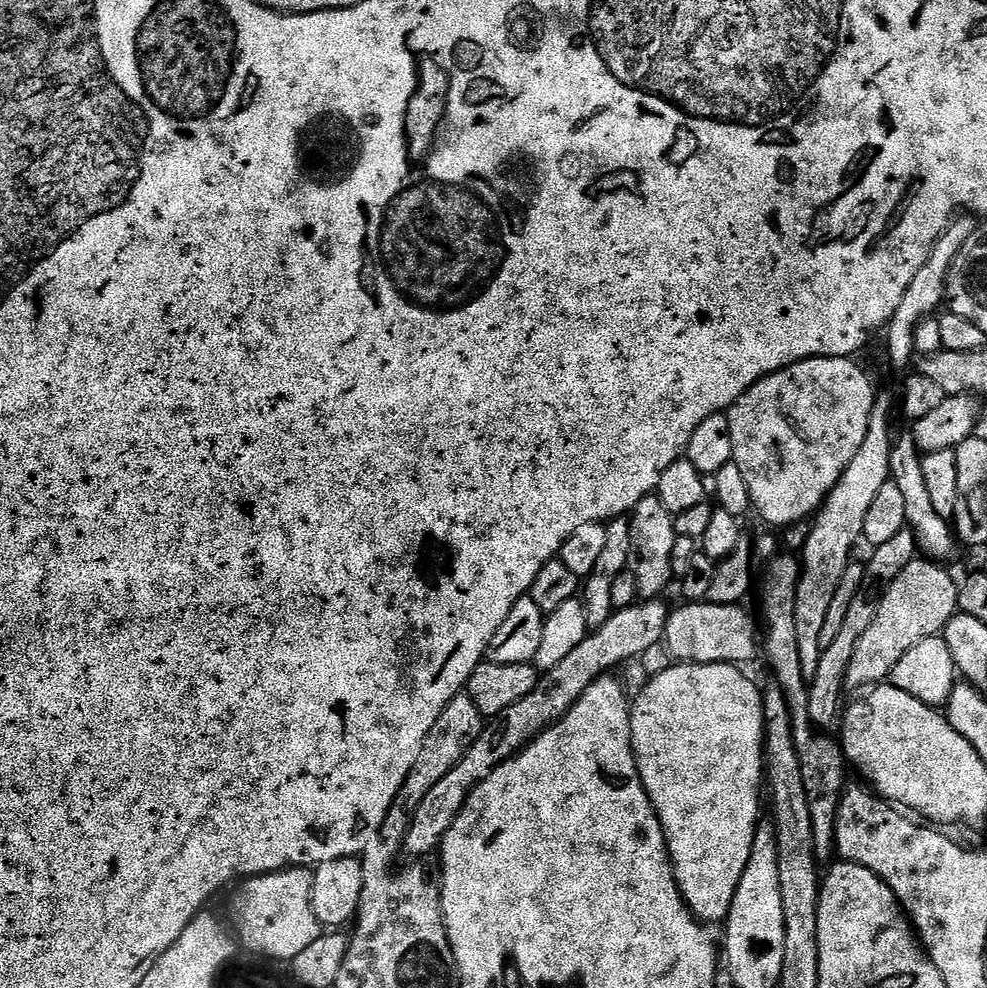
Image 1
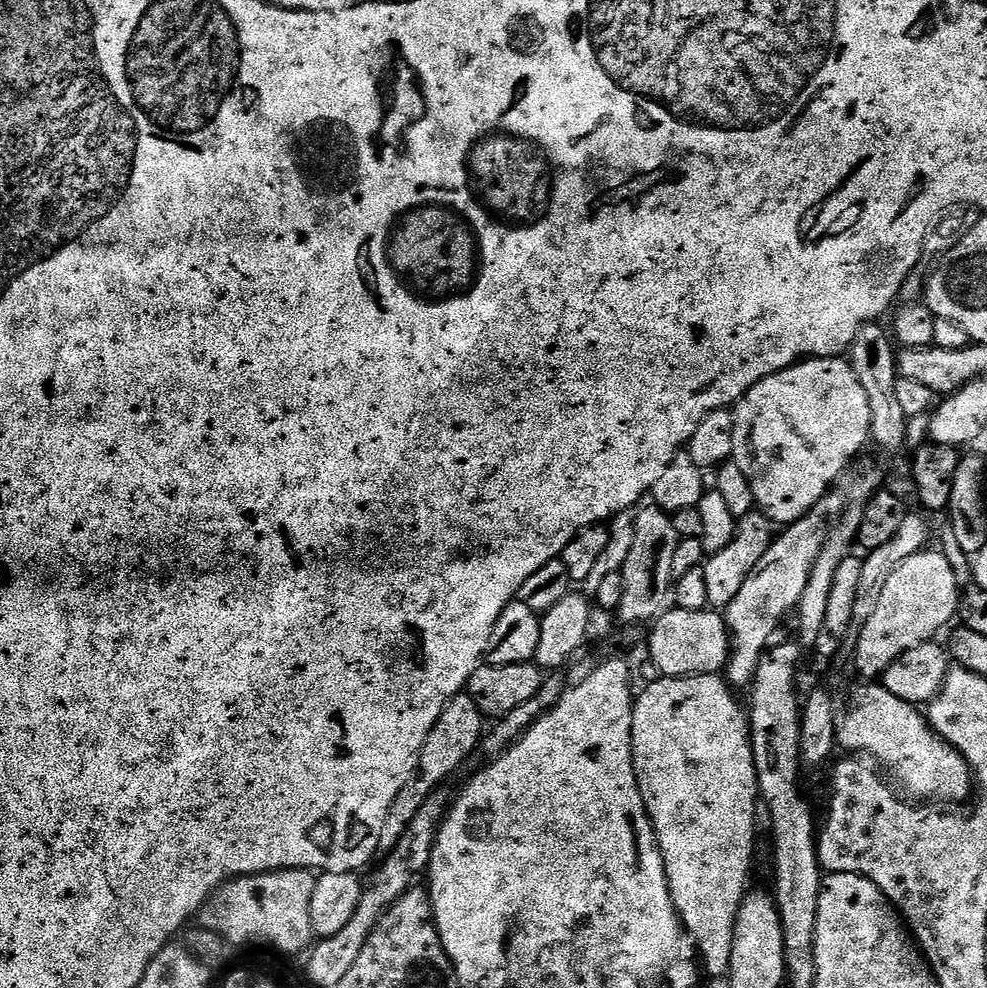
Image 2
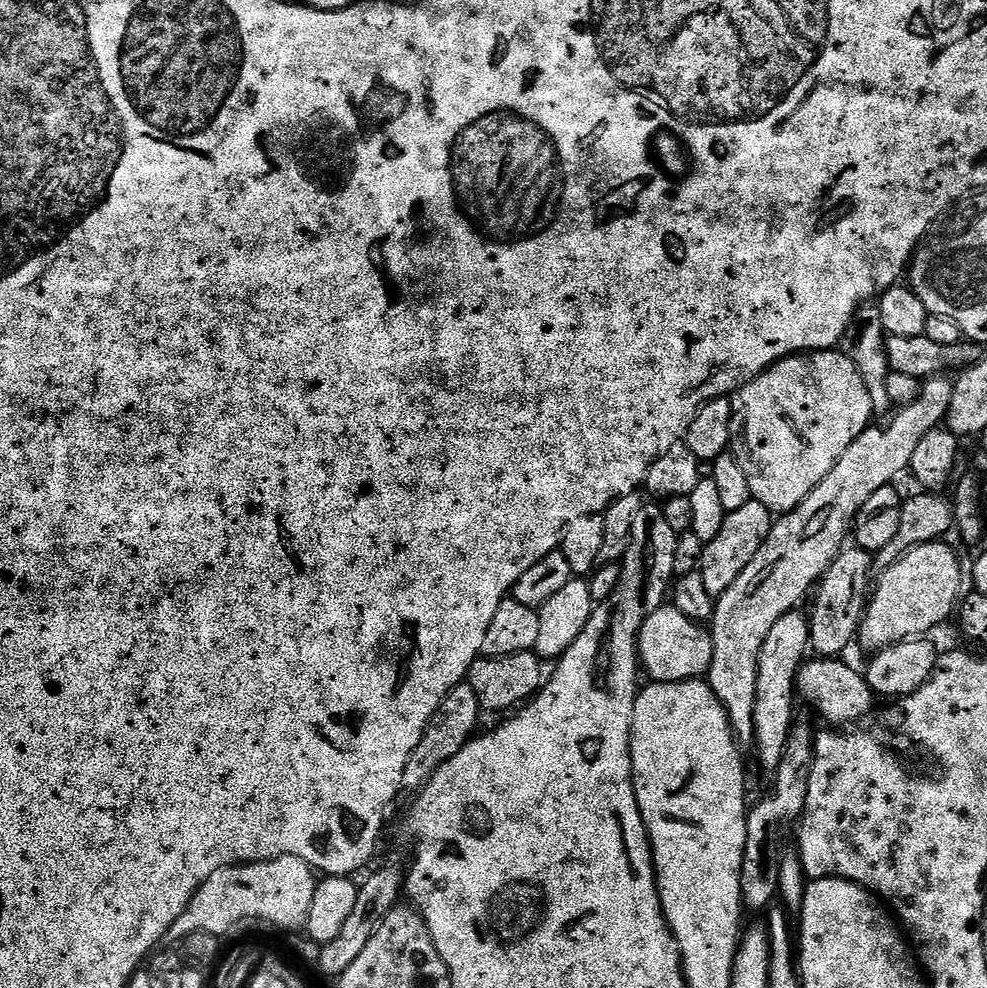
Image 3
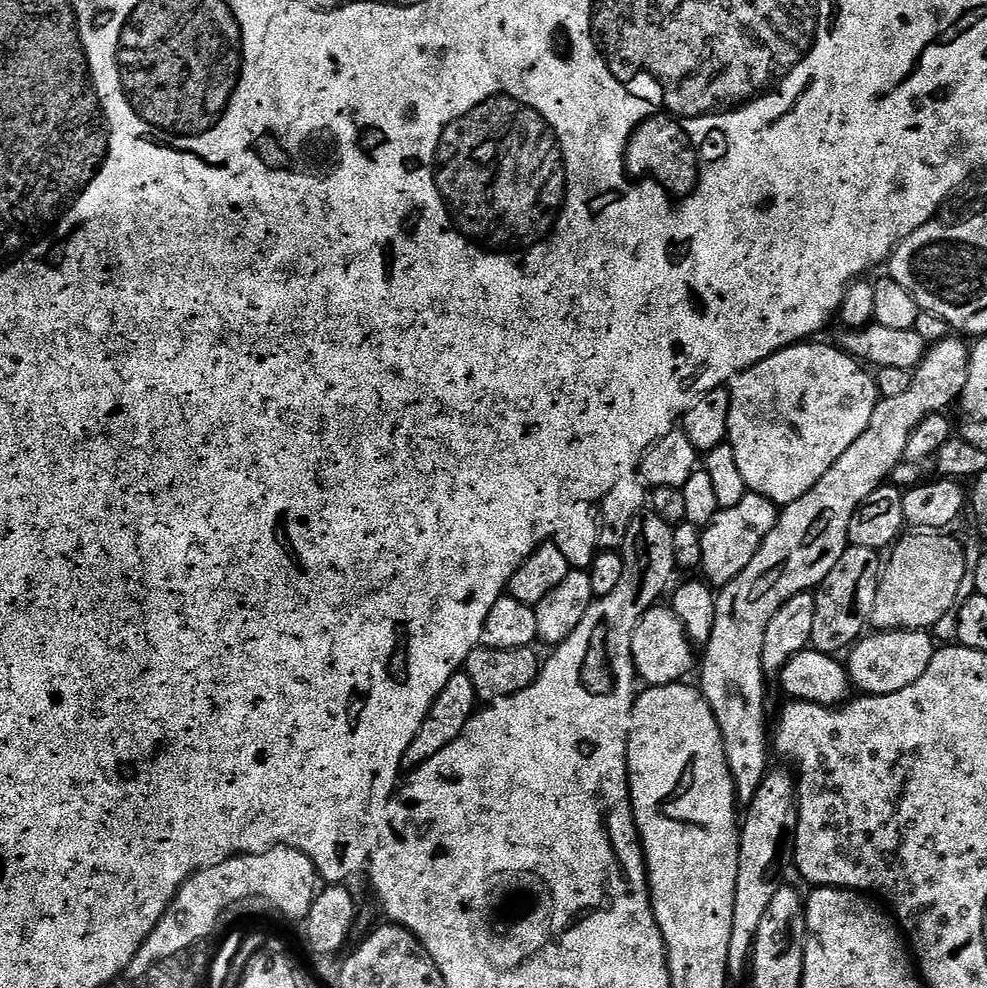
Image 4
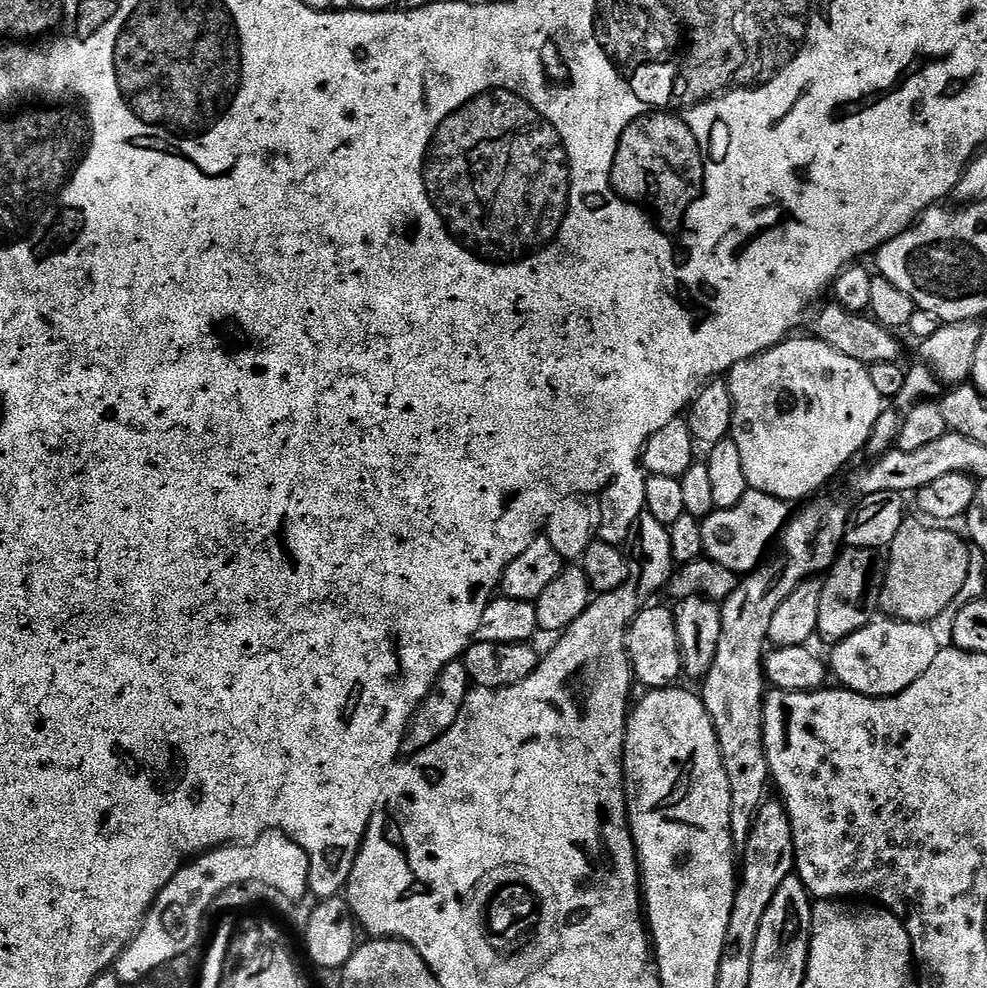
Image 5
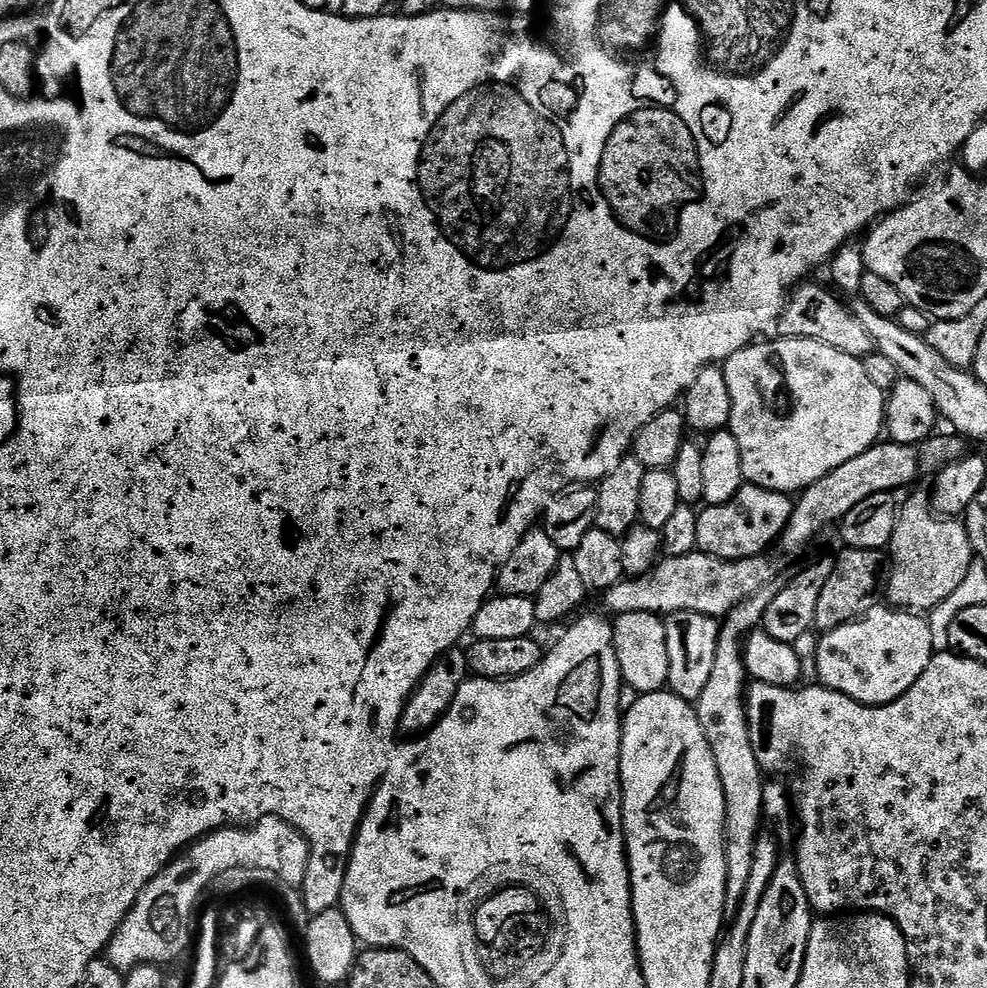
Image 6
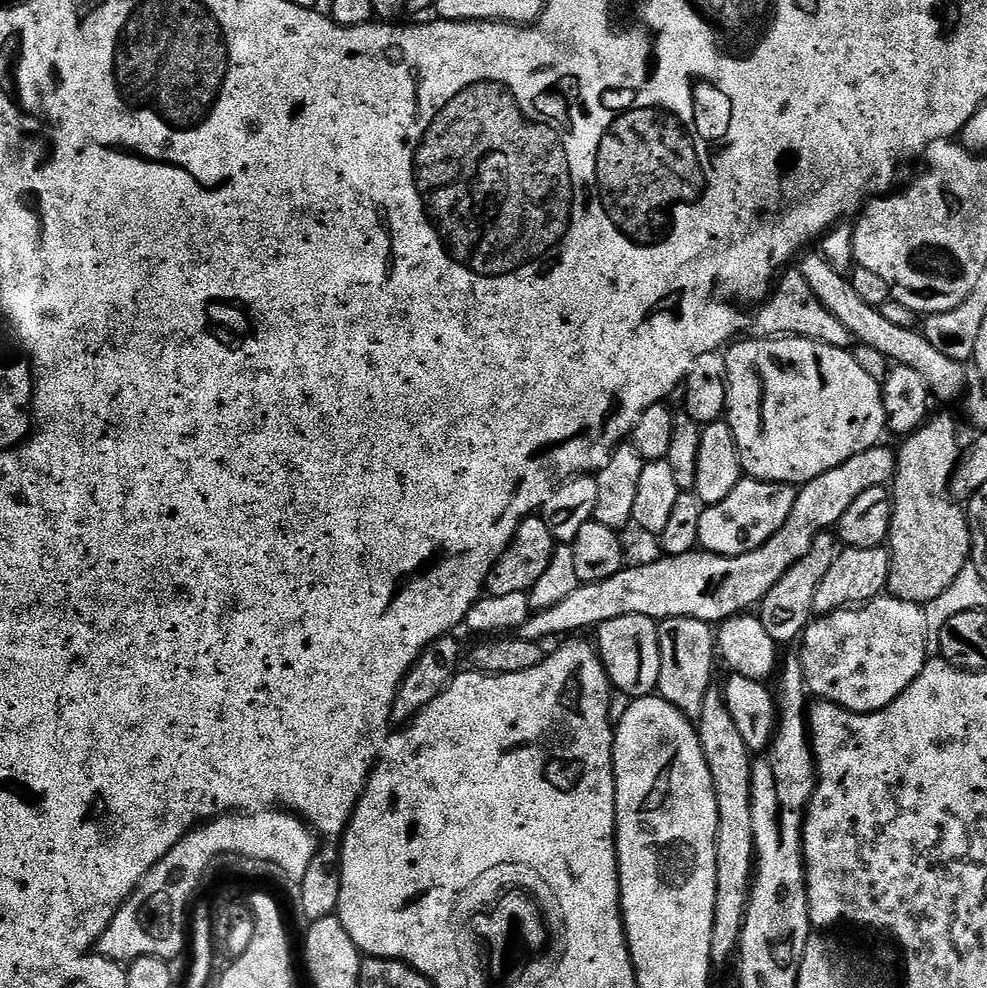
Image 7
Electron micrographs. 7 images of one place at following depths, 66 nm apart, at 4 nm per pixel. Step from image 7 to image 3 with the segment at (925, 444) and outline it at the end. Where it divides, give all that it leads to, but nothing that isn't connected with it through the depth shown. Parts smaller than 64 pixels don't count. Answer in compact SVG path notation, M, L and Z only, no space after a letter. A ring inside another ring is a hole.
M935 540L929 544L910 549L901 560L894 562L894 566L879 573L874 584L874 591L868 601L868 608L864 611L864 620L860 623L858 644L861 644L868 651L868 654L875 654L881 648L901 644L903 640L927 637L931 628L938 627L951 612L953 615L954 609L961 599L958 594L960 561L961 557L956 556L955 550L948 545L948 542Z

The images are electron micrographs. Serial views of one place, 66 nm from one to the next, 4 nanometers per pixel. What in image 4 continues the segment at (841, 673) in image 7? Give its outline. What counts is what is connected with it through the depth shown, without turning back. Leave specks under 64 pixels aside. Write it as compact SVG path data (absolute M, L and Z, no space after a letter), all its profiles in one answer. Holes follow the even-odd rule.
M876 630L871 634L857 640L846 656L848 679L855 687L857 684L861 688L859 690L861 693L869 696L894 694L898 690L906 690L906 686L918 682L918 678L926 674L926 666L930 666L930 658L937 649L933 637L927 631L885 632Z

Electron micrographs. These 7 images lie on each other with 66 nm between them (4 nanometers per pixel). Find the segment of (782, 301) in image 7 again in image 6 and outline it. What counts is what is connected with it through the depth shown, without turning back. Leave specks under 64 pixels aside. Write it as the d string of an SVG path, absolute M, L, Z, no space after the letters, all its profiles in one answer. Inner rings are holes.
M801 282L792 289L788 305L778 321L778 332L789 340L813 340L822 342L822 346L834 346L834 350L842 350L842 354L850 354L863 360L874 350L870 334L861 326L851 311L838 300L833 291L827 292L820 284Z

